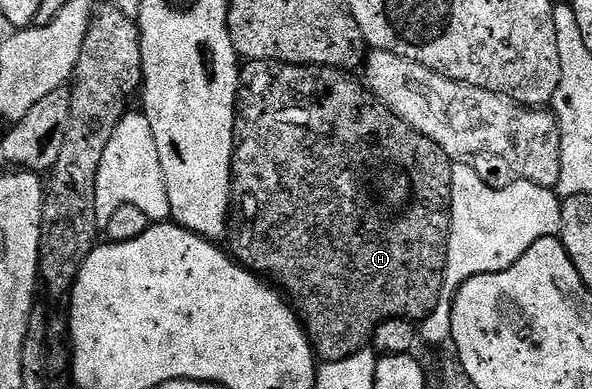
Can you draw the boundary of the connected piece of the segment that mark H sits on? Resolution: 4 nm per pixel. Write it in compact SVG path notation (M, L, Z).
M250 61L242 64L239 73L239 93L235 101L235 151L231 155L231 202L233 204L233 229L239 232L239 239L229 239L229 243L239 243L239 248L233 251L233 255L243 255L240 264L248 271L254 271L256 275L271 283L283 283L295 300L290 304L295 308L299 321L307 330L311 339L311 346L315 348L316 356L323 363L332 363L353 357L358 351L364 350L370 344L377 325L381 325L390 319L409 319L422 321L429 313L435 311L439 304L439 298L443 292L443 272L447 268L447 242L451 232L451 168L453 160L429 137L417 133L409 125L405 125L394 115L379 99L376 99L362 82L354 83L350 74L344 73L334 67L317 67L314 65L296 65L293 63L253 63Z

